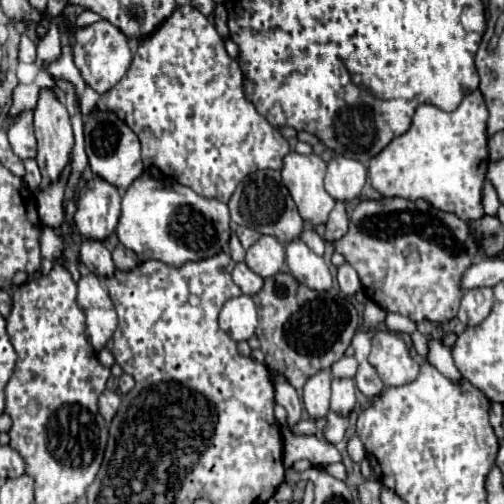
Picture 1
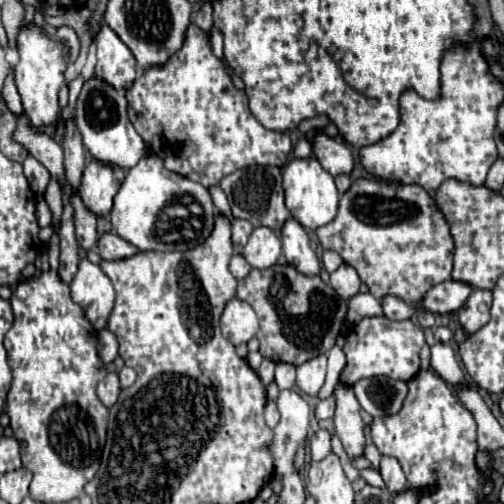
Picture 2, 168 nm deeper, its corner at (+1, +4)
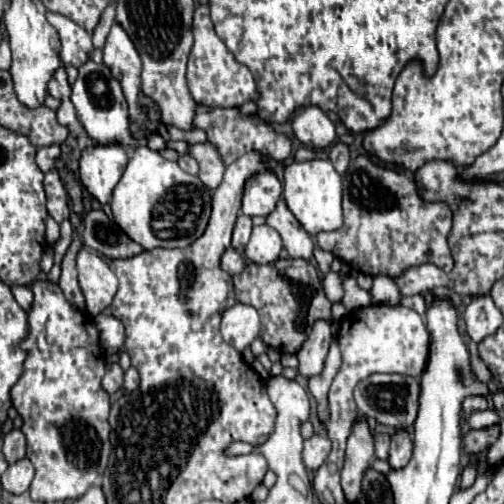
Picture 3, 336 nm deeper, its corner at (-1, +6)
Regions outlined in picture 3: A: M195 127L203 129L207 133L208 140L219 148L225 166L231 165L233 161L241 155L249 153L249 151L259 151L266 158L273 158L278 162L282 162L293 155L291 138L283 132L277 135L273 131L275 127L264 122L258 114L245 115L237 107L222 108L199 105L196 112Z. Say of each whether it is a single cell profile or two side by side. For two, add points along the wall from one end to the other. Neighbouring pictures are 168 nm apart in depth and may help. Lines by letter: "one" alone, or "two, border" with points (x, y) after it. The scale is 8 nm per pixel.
A: one

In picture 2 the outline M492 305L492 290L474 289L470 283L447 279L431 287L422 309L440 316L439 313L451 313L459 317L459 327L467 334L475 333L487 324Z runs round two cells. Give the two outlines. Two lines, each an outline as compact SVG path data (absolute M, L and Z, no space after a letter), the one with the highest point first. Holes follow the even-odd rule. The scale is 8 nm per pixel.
M447 279L443 283L431 287L425 299L423 299L422 309L440 316L439 313L455 314L460 307L465 304L474 287L465 281Z
M473 289L465 304L454 314L455 317L459 317L457 325L467 334L475 333L487 324L490 318L491 305L492 290Z

